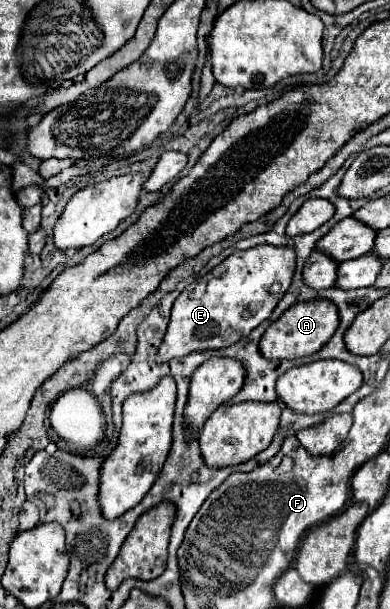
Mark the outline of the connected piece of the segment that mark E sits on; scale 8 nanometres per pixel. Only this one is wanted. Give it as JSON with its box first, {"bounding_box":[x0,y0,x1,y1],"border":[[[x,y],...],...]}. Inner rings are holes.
{"bounding_box":[157,245,295,365],"border":[[[259,245],[259,247],[247,249],[247,251],[235,251],[233,255],[229,255],[223,263],[213,267],[207,275],[203,275],[201,279],[187,285],[185,291],[175,299],[167,333],[159,345],[157,365],[169,363],[173,359],[181,359],[195,351],[225,349],[225,347],[235,345],[239,339],[247,337],[257,325],[261,325],[265,319],[269,319],[277,301],[281,299],[281,295],[271,295],[269,287],[273,287],[277,283],[279,287],[283,287],[283,293],[287,293],[287,289],[291,285],[293,271],[295,271],[295,253],[291,251],[291,247]]]}

